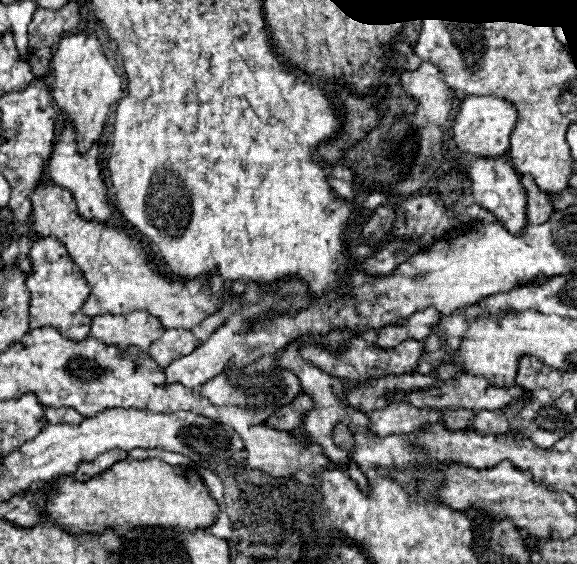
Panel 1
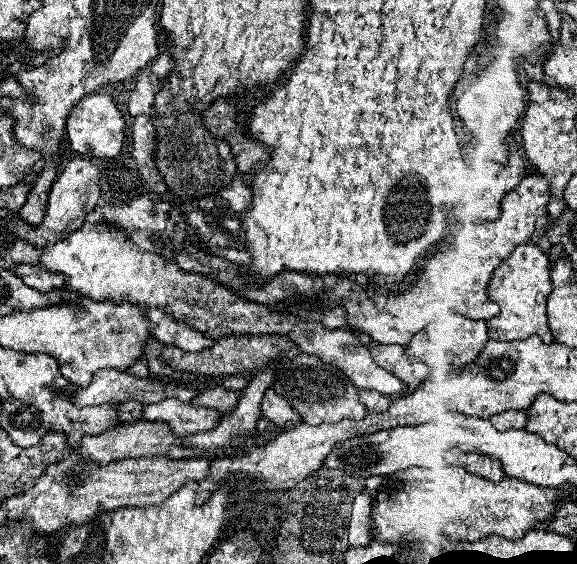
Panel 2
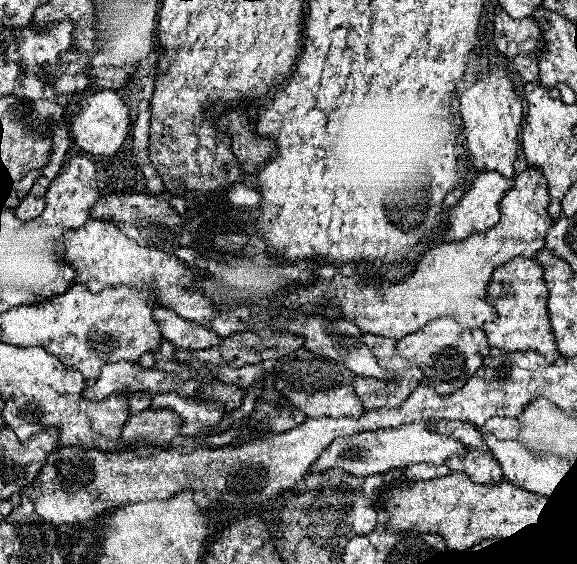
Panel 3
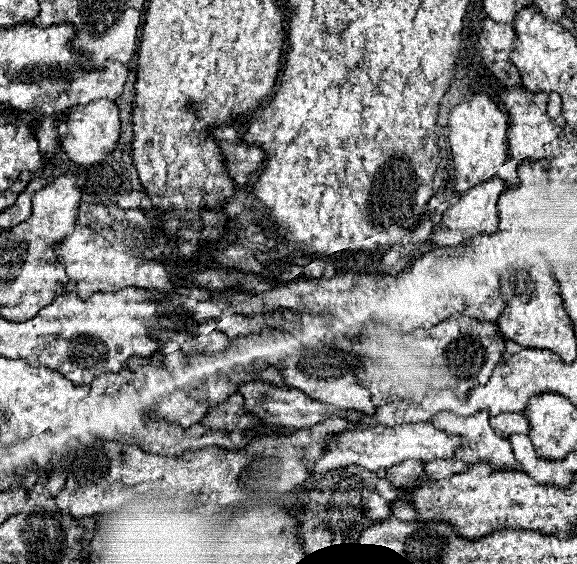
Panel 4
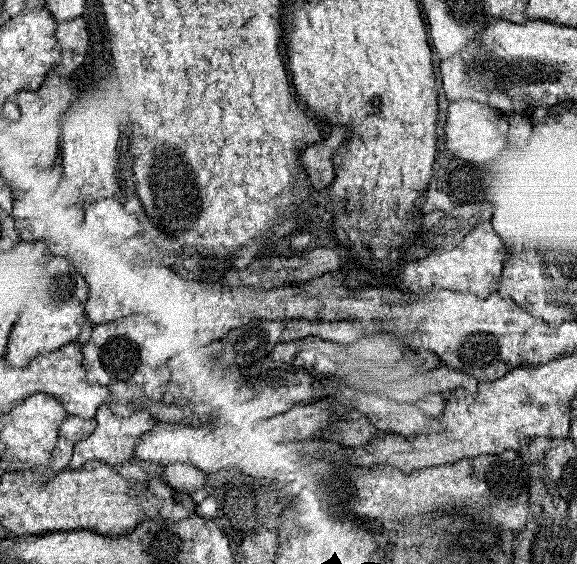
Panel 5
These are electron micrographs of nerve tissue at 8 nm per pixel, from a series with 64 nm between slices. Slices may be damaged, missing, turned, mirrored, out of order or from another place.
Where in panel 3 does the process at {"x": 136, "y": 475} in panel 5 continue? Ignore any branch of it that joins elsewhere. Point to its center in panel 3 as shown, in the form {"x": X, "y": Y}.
{"x": 415, "y": 472}

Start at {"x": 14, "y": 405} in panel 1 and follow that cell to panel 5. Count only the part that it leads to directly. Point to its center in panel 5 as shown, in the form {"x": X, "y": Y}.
{"x": 28, "y": 437}

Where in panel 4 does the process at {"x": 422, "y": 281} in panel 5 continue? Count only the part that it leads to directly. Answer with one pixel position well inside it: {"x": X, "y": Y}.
{"x": 94, "y": 265}

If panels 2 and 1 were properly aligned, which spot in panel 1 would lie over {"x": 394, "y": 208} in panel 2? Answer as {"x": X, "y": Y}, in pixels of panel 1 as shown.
{"x": 181, "y": 193}

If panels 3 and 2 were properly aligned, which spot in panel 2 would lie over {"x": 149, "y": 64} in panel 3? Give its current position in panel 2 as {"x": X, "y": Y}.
{"x": 148, "y": 70}

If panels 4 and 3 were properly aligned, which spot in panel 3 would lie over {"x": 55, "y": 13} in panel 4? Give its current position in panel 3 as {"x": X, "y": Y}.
{"x": 69, "y": 6}

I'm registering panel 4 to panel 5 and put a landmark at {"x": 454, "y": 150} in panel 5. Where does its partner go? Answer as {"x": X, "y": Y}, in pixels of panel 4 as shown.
{"x": 113, "y": 151}

